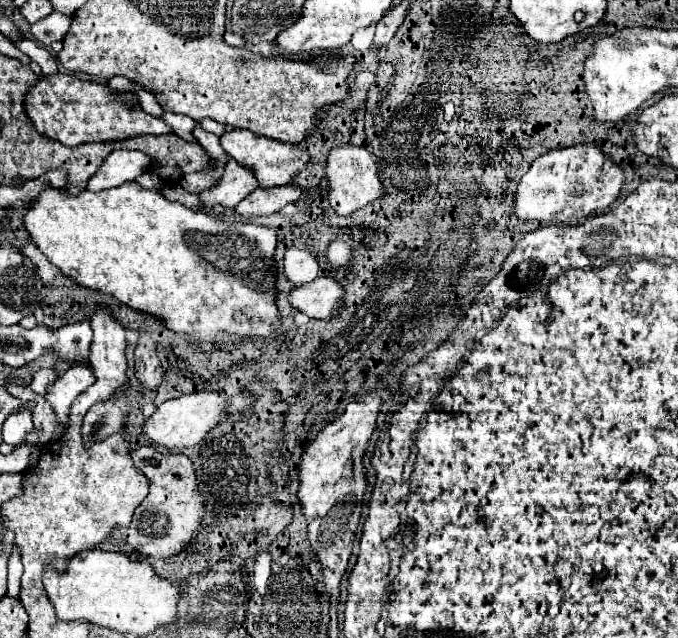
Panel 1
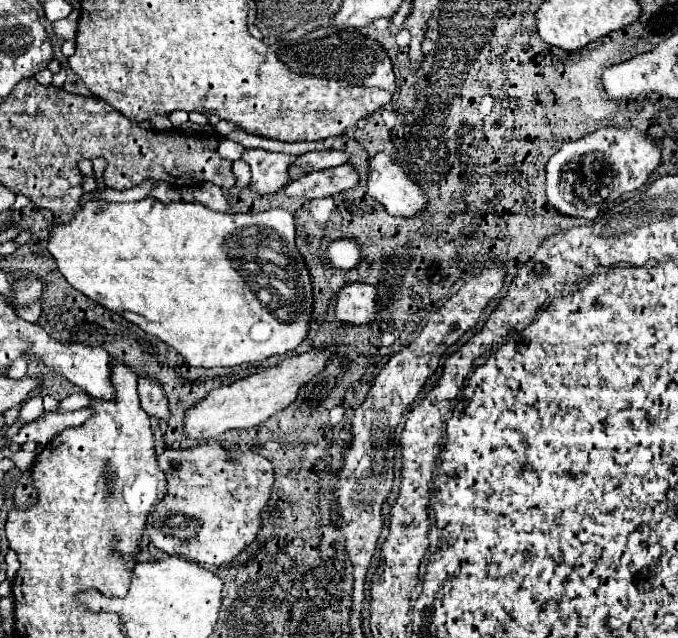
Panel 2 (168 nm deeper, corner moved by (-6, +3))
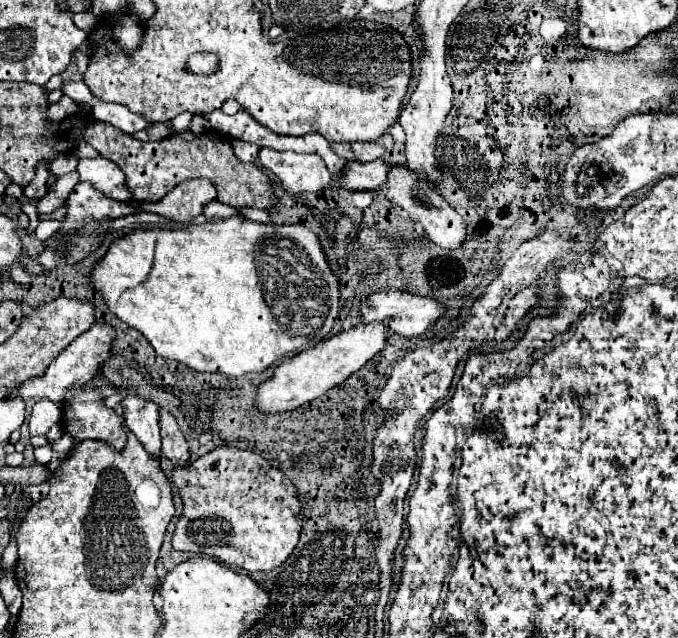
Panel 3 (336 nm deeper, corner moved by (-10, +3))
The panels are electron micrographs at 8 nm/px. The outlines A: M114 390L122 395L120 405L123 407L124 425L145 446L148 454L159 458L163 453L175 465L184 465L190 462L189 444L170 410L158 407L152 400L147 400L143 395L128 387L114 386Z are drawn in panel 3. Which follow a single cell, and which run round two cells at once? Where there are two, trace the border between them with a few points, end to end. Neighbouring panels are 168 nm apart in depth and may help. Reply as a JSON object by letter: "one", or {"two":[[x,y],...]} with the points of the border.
{"A":{"two":[[158,407],[157,422],[161,438],[160,450],[162,452]]}}

